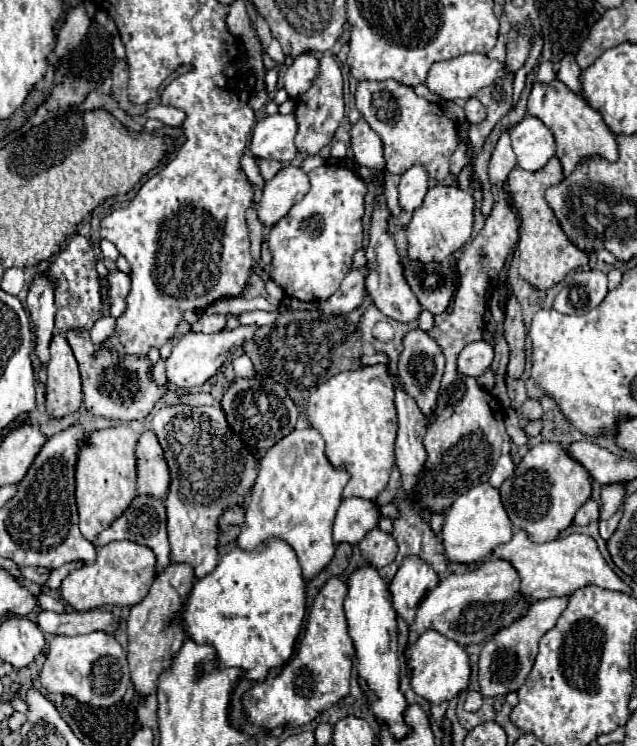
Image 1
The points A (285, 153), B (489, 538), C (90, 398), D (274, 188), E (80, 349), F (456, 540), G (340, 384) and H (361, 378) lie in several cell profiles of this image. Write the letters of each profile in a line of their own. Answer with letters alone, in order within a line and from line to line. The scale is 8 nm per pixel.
A
B F
C E
D
G H

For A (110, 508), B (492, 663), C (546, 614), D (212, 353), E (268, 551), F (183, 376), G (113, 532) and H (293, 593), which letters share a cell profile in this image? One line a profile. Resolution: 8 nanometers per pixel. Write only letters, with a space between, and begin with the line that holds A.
A
B C
D F
E H
G

